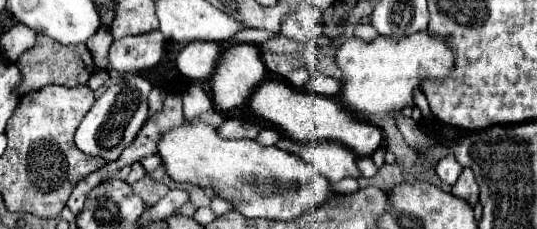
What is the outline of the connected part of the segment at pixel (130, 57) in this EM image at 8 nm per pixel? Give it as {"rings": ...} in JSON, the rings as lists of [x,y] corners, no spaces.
{"rings":[[[157,29],[143,35],[115,39],[107,53],[107,63],[109,69],[117,71],[119,75],[145,71],[161,61],[161,51],[163,51],[163,35]]]}

